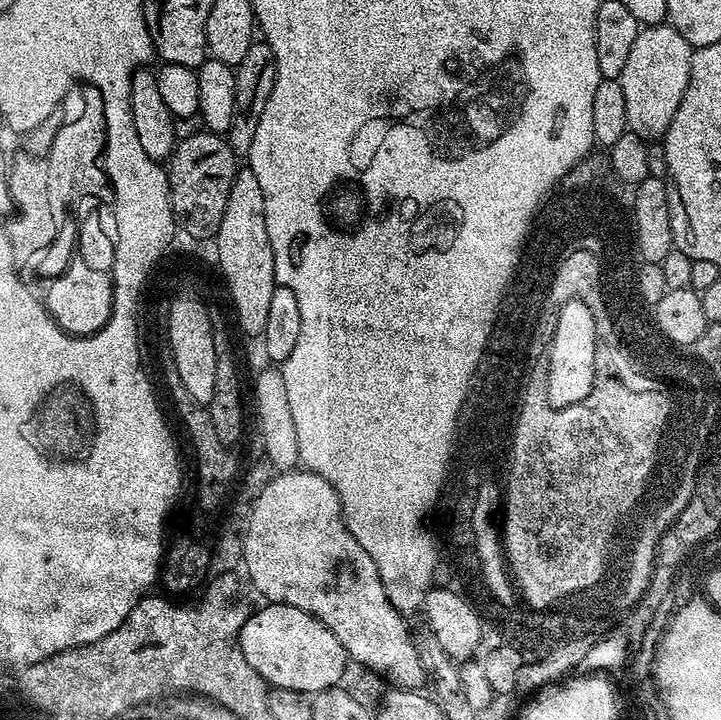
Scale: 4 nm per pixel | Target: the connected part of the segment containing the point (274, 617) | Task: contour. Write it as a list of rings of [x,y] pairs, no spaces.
[[[263,605],[251,613],[240,627],[240,649],[246,654],[246,662],[262,674],[262,678],[274,688],[298,690],[315,694],[327,688],[337,687],[344,676],[346,653],[342,642],[334,638],[332,631],[318,618],[298,610],[294,606]]]

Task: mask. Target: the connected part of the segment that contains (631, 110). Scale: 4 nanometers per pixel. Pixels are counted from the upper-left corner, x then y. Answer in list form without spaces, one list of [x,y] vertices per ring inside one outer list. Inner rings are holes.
[[[667,22],[641,27],[619,79],[622,94],[626,97],[628,131],[638,134],[645,142],[663,141],[670,122],[674,122],[674,114],[678,114],[678,102],[682,102],[682,94],[686,94],[690,82],[693,51],[686,38],[682,38],[682,34]]]

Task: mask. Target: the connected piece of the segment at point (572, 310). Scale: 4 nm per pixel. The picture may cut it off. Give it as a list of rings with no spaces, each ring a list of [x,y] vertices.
[[[569,306],[565,313],[560,314],[557,321],[560,331],[556,333],[549,356],[548,382],[546,391],[548,400],[556,408],[570,406],[574,402],[582,402],[586,394],[595,386],[598,379],[596,371],[595,318],[586,307]]]

